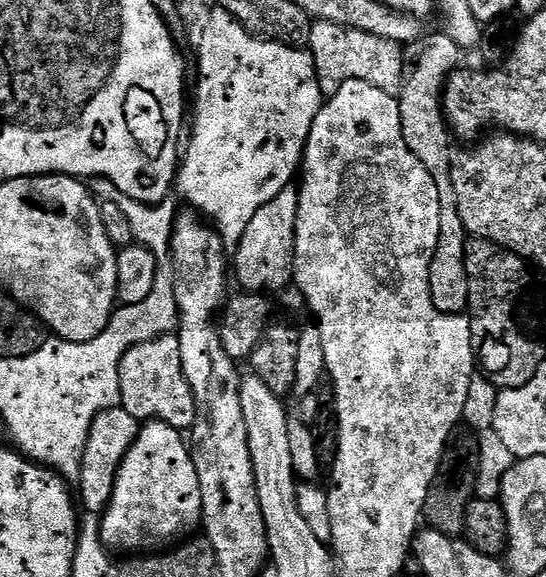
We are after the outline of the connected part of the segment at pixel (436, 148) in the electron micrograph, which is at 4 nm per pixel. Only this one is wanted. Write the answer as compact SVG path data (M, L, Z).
M444 31L434 36L422 35L404 49L403 57L407 65L401 91L397 96L399 118L403 142L427 166L431 178L435 178L435 186L439 190L441 205L439 206L439 242L433 251L429 267L429 290L431 302L435 302L435 310L447 316L464 313L469 307L469 291L467 290L467 274L465 273L465 241L467 233L457 213L457 200L453 197L453 187L449 177L449 161L451 159L451 129L445 118L443 93L445 82L450 75L458 71L457 64L463 56L461 49Z

